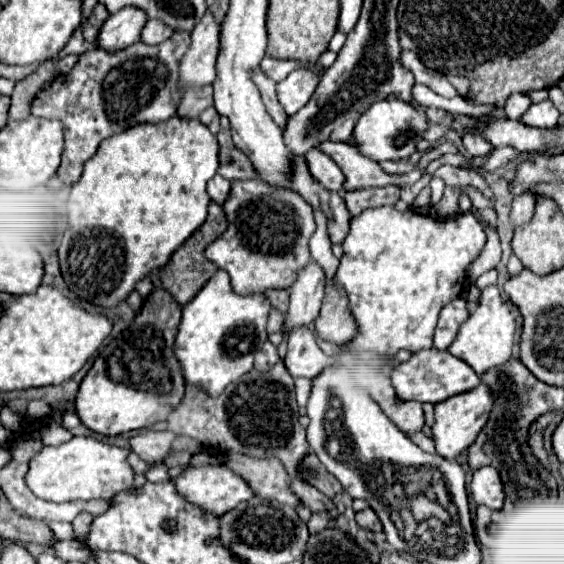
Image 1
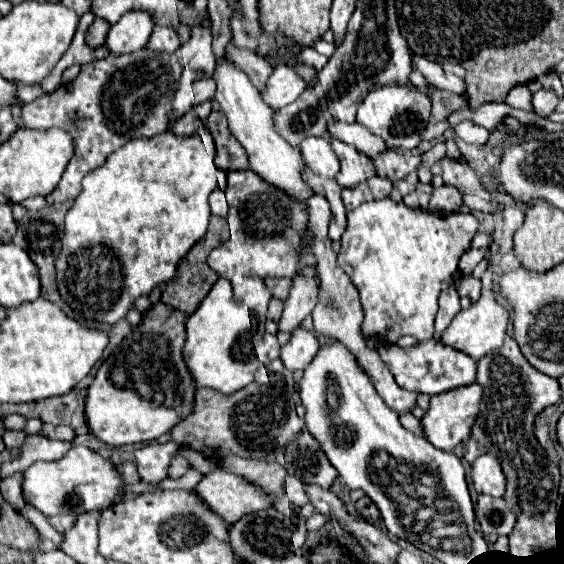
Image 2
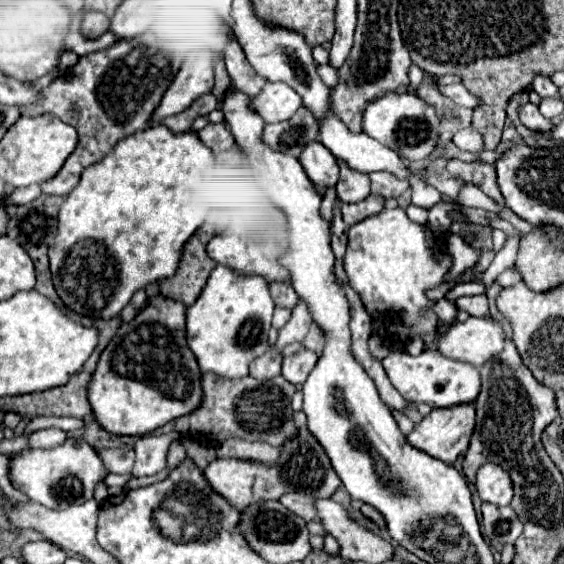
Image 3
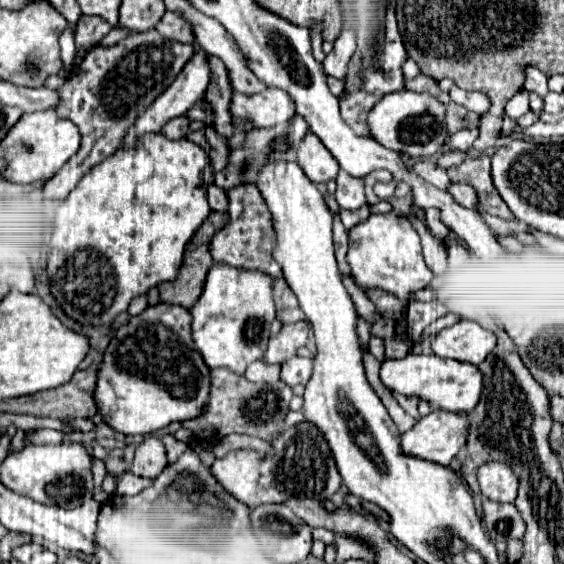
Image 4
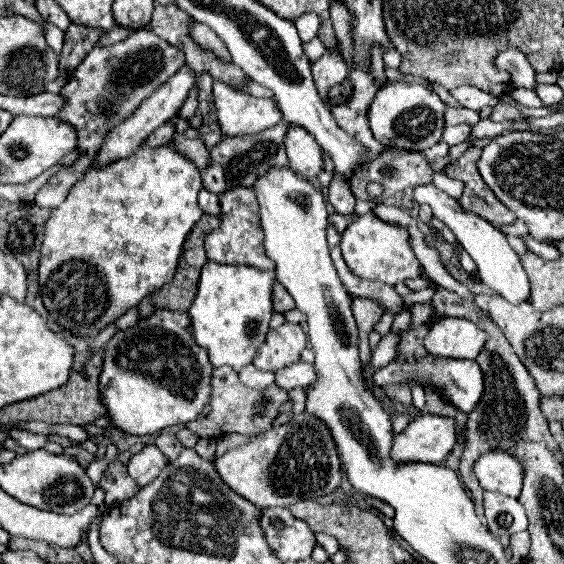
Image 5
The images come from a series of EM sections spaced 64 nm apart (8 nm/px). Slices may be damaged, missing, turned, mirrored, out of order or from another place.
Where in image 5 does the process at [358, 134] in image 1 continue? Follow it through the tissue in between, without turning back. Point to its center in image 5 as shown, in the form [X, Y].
[411, 117]

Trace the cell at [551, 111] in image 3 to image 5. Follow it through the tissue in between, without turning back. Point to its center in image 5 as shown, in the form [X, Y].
[551, 96]

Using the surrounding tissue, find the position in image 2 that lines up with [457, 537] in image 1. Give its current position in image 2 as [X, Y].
[455, 527]

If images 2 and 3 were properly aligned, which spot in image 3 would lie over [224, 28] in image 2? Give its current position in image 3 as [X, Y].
[226, 38]

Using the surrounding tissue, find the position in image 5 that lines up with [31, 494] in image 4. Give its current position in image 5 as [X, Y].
[30, 498]

